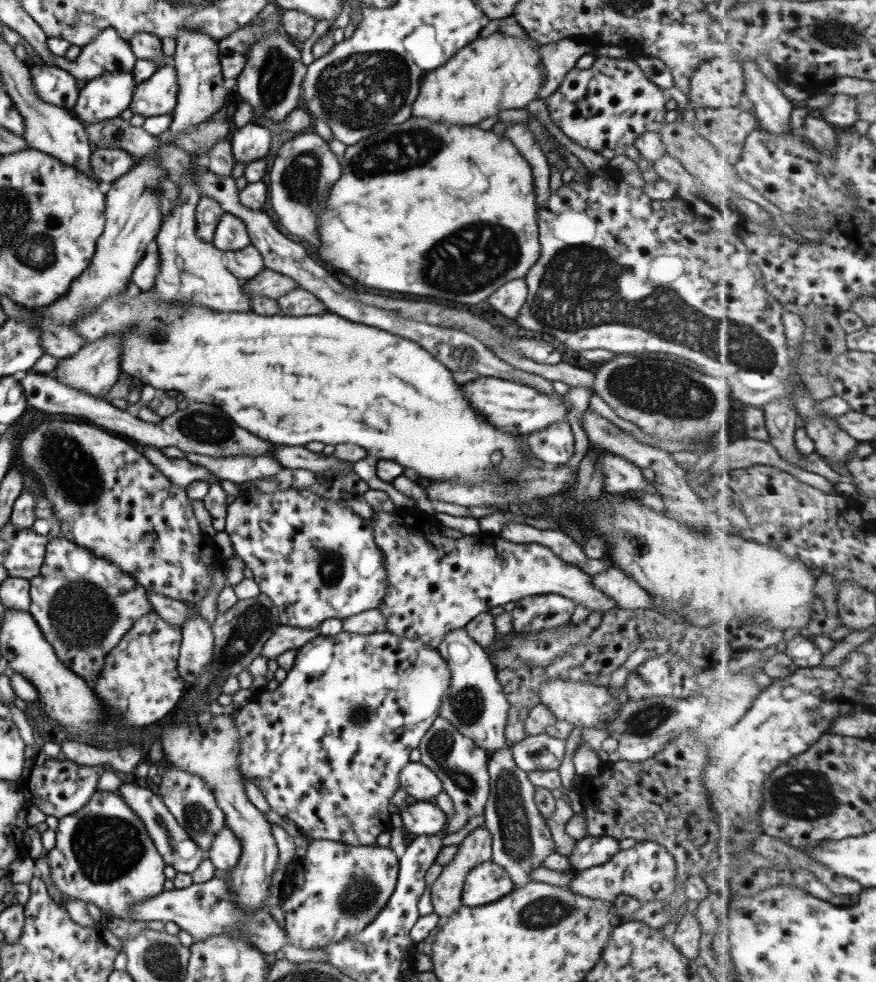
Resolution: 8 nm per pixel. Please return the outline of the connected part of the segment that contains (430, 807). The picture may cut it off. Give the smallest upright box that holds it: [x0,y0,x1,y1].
[401,801,446,835]

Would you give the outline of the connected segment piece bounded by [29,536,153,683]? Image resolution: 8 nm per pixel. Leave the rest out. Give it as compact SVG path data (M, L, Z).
M62 536L47 542L43 566L40 567L38 576L31 578L29 583L31 597L29 613L34 617L60 662L89 683L98 680L104 668L106 655L120 642L132 625L141 616L153 611L145 588L136 580L124 574L109 560L98 558L87 548L78 546Z

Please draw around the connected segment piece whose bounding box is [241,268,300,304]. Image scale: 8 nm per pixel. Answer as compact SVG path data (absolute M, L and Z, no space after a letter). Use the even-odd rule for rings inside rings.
M265 268L262 272L259 272L256 276L254 276L254 278L249 279L249 281L243 280L241 283L241 291L250 298L250 304L251 304L251 299L253 298L253 296L267 296L268 298L277 299L280 295L284 296L288 291L298 289L298 288L300 288L300 286L293 278L290 278L289 276L286 276L285 274L280 274L279 272L274 272L273 270L270 270L268 268Z

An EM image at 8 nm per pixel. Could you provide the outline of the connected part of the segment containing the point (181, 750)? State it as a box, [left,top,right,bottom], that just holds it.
[157,714,279,911]

